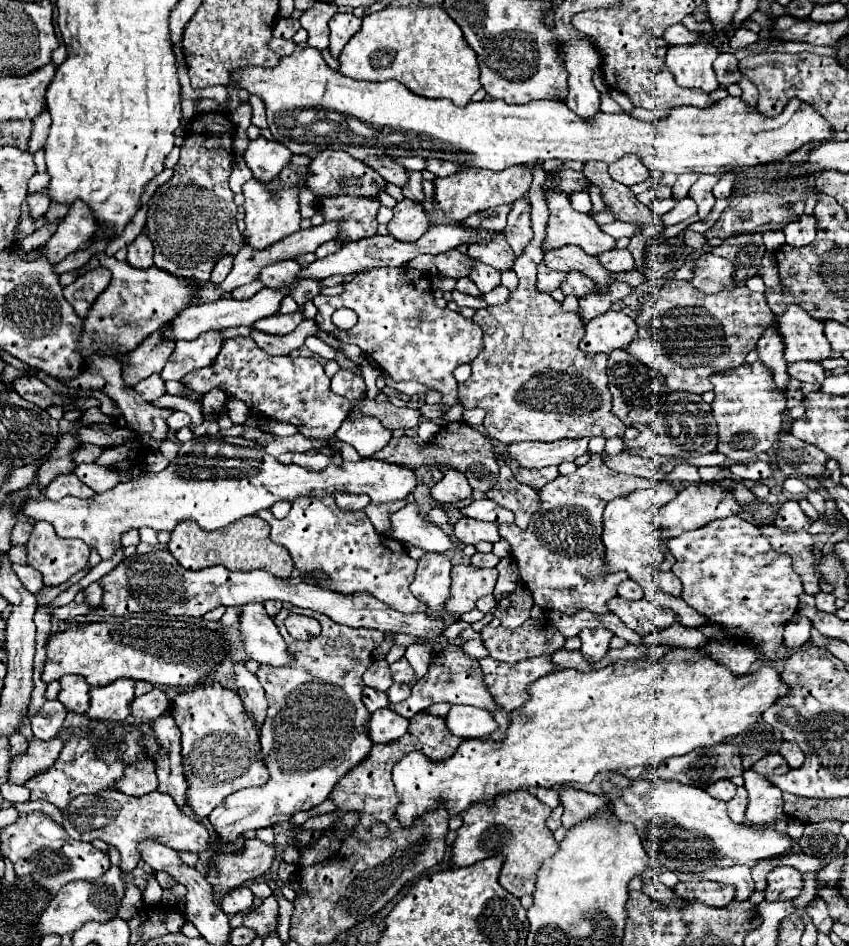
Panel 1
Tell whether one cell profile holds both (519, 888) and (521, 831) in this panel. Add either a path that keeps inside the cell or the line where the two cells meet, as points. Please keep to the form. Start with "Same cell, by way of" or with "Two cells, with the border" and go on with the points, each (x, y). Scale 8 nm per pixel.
Same cell, by way of (521, 860)

